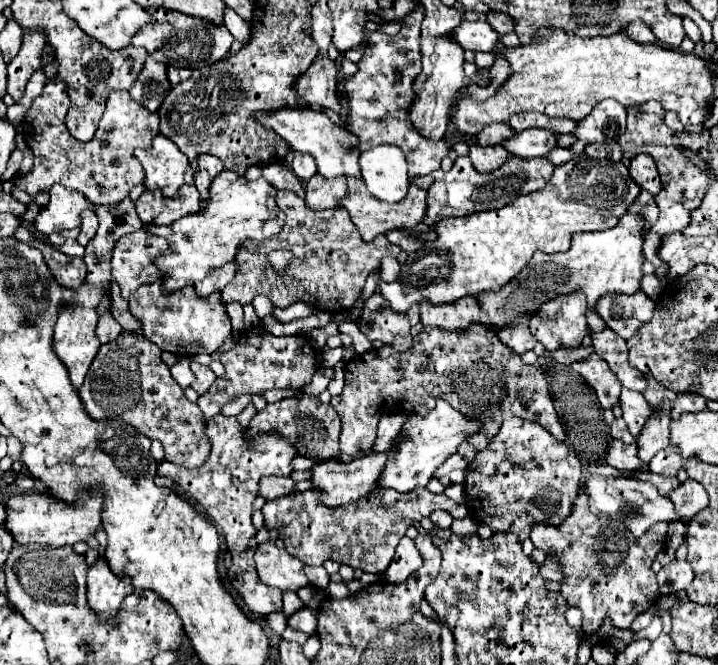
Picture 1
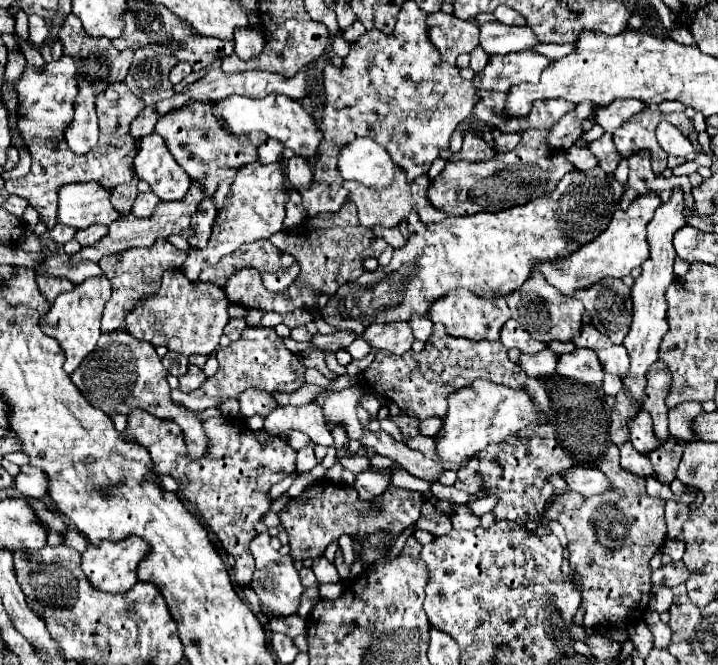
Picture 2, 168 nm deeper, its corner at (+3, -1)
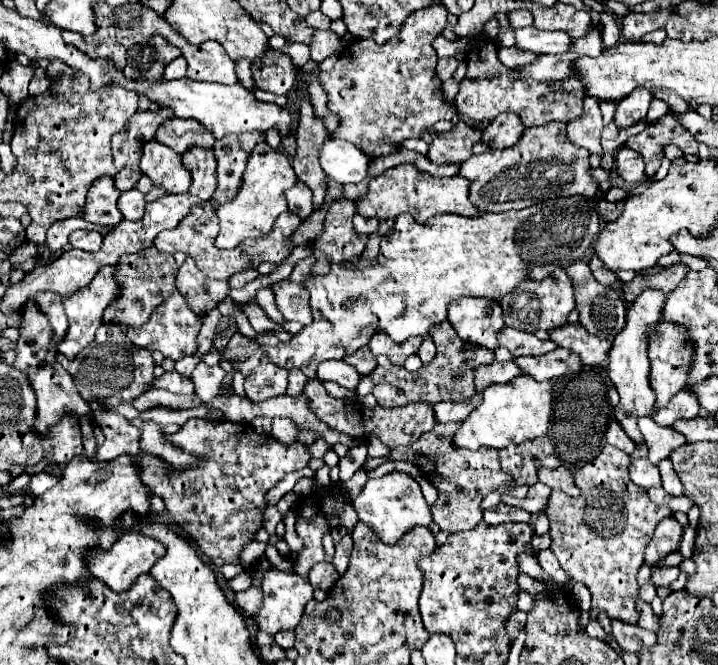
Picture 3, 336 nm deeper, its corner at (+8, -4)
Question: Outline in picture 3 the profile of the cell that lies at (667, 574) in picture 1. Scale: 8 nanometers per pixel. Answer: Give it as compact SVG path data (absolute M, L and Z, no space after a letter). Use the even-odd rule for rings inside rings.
M662 566L662 568L652 568L652 584L654 586L670 586L678 578L680 570L672 566Z

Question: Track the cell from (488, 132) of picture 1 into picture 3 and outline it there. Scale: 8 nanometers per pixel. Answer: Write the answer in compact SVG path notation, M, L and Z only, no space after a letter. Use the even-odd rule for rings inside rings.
M514 112L498 114L482 134L482 142L490 148L508 148L514 146L524 132L524 124Z

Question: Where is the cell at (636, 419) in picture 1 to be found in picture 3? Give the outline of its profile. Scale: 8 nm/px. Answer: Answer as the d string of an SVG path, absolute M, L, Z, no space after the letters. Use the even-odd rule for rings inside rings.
M648 416L638 420L638 428L644 436L644 444L648 446L648 458L652 460L652 464L658 464L660 460L668 458L672 450L688 444L680 432L676 432L674 428L664 428Z

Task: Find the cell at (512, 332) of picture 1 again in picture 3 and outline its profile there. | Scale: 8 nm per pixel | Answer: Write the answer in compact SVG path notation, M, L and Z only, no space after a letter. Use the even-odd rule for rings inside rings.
M504 328L504 332L500 332L500 346L508 348L512 356L538 356L558 348L552 340L540 340L534 334L516 328Z

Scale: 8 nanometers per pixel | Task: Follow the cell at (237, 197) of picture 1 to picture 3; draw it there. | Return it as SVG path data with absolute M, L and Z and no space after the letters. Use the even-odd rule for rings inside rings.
M266 142L254 146L248 166L242 178L242 188L238 196L226 204L222 204L216 214L220 218L220 234L216 238L216 246L226 250L240 244L244 238L260 238L272 230L276 218L288 210L284 190L292 188L298 182L298 176L292 170L290 156L284 150L272 150Z

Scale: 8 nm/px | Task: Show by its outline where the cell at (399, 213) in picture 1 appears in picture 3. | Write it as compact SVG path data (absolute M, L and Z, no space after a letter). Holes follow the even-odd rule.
M400 164L400 166L386 170L378 178L370 180L368 194L356 202L356 210L360 216L378 218L378 220L396 218L408 212L420 224L425 224L436 214L462 214L462 216L484 214L484 210L480 210L468 200L468 188L470 188L470 182L462 176L434 178L428 172L418 170L414 164Z

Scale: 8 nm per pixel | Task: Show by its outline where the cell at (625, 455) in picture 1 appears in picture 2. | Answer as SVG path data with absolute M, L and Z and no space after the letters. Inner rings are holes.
M629 441L619 445L619 451L621 451L621 467L625 471L631 471L631 473L641 475L641 477L653 475L653 465L651 465L649 457L639 453L637 449L633 449L633 445Z

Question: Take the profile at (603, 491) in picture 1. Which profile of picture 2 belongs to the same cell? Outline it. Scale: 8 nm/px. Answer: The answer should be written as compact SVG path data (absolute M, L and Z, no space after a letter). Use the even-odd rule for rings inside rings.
M573 467L563 473L567 479L567 485L571 491L591 495L591 493L605 493L613 489L609 485L609 479L599 469L585 469L585 467Z

